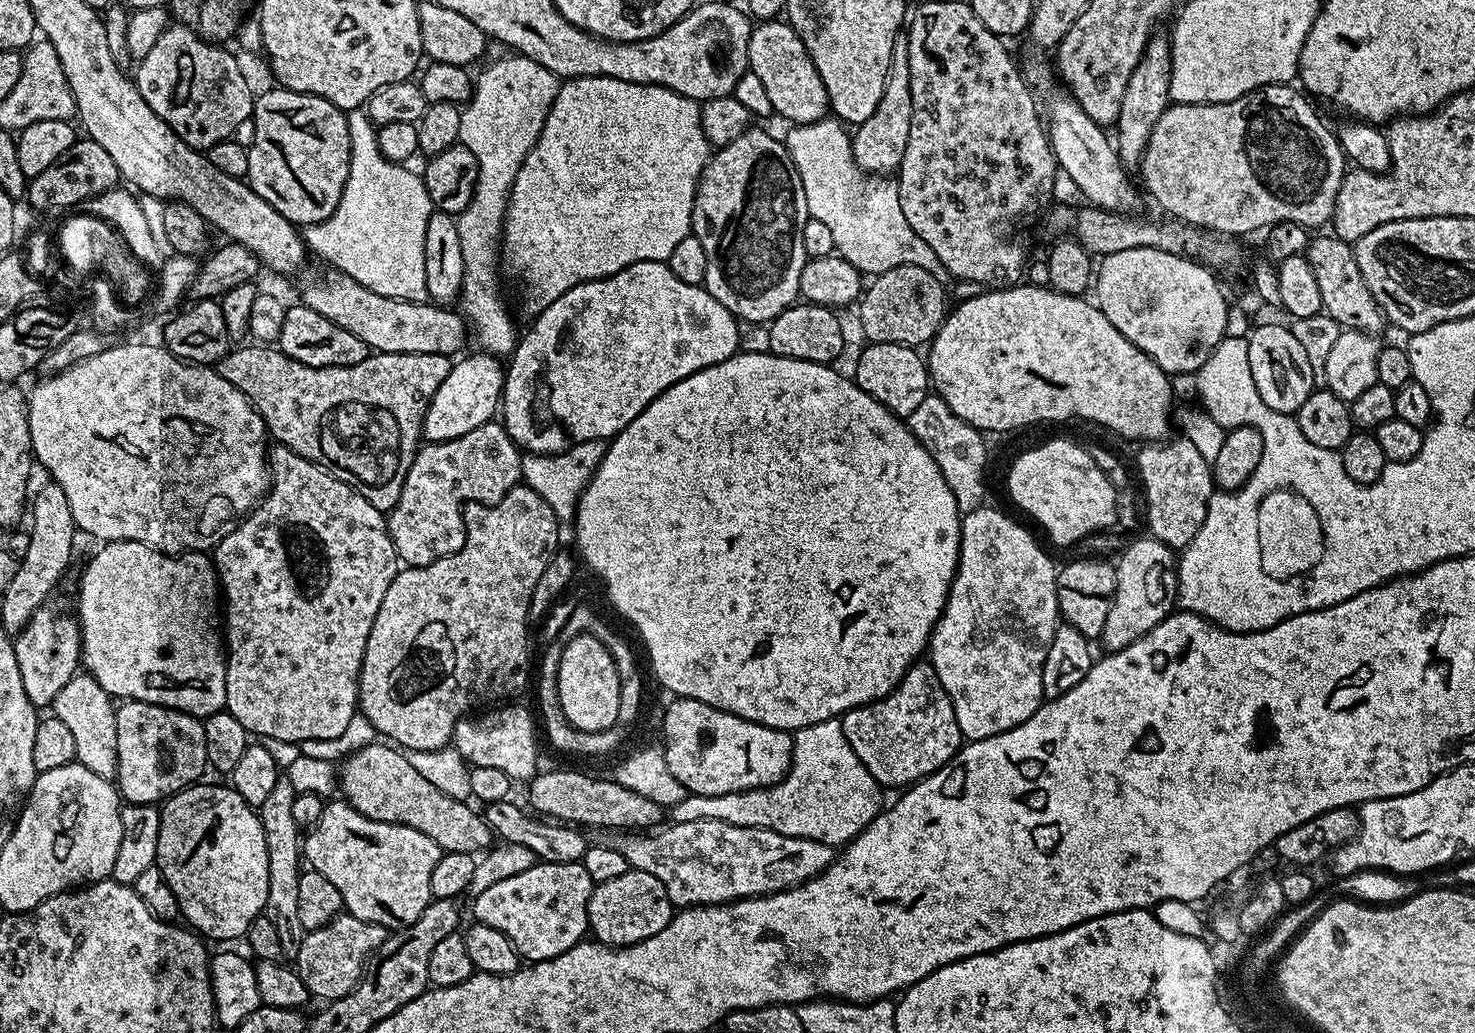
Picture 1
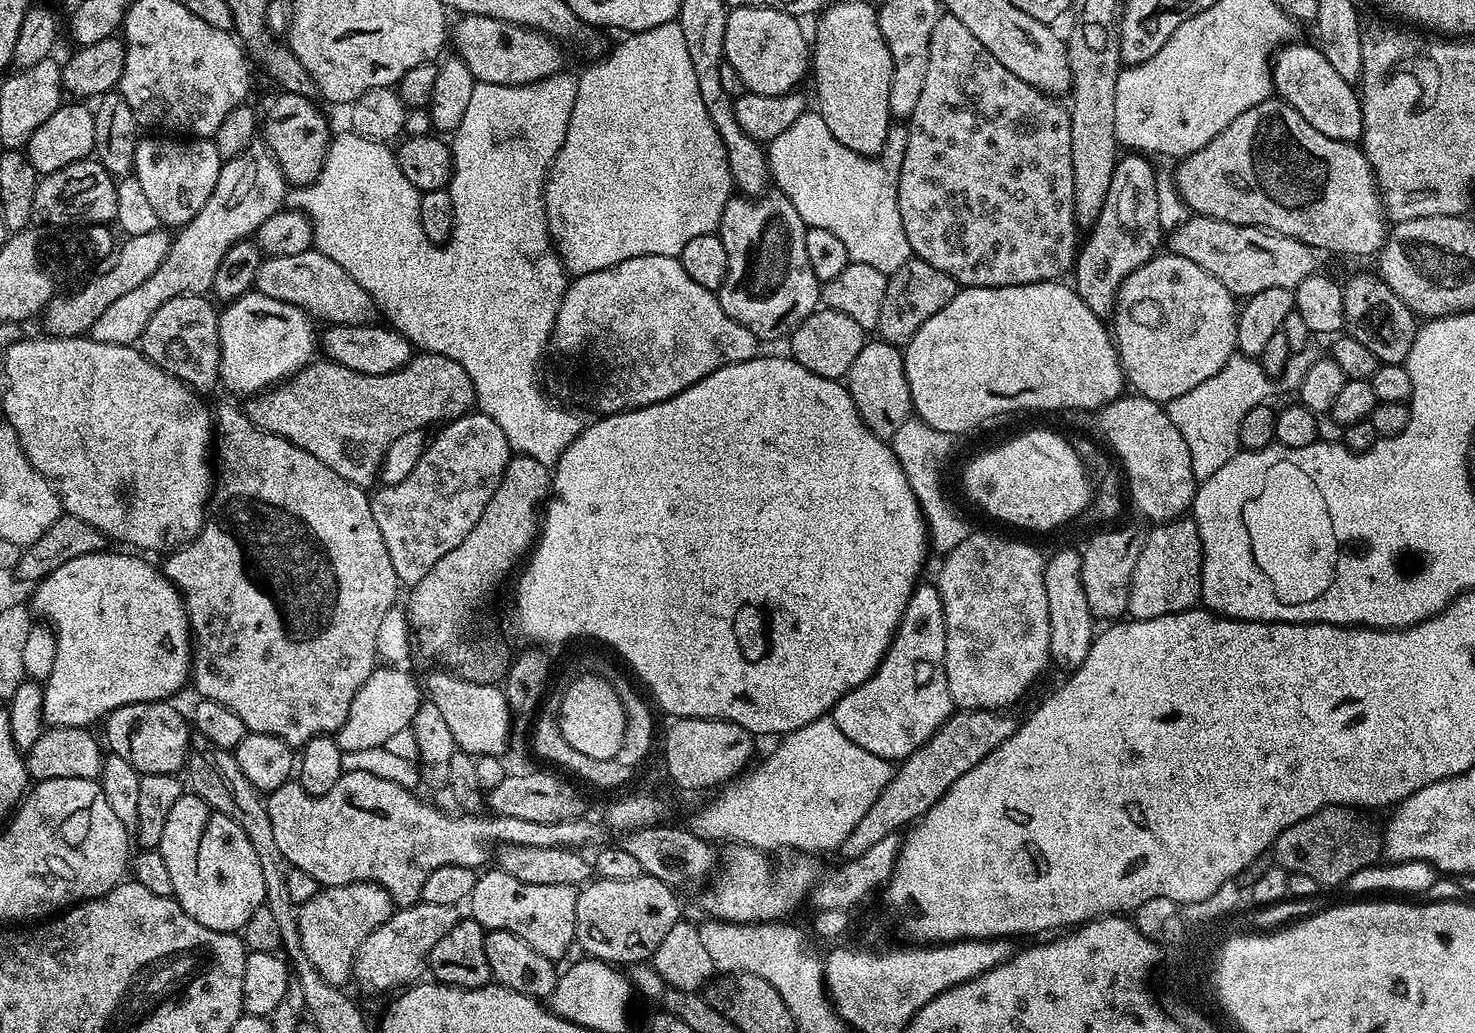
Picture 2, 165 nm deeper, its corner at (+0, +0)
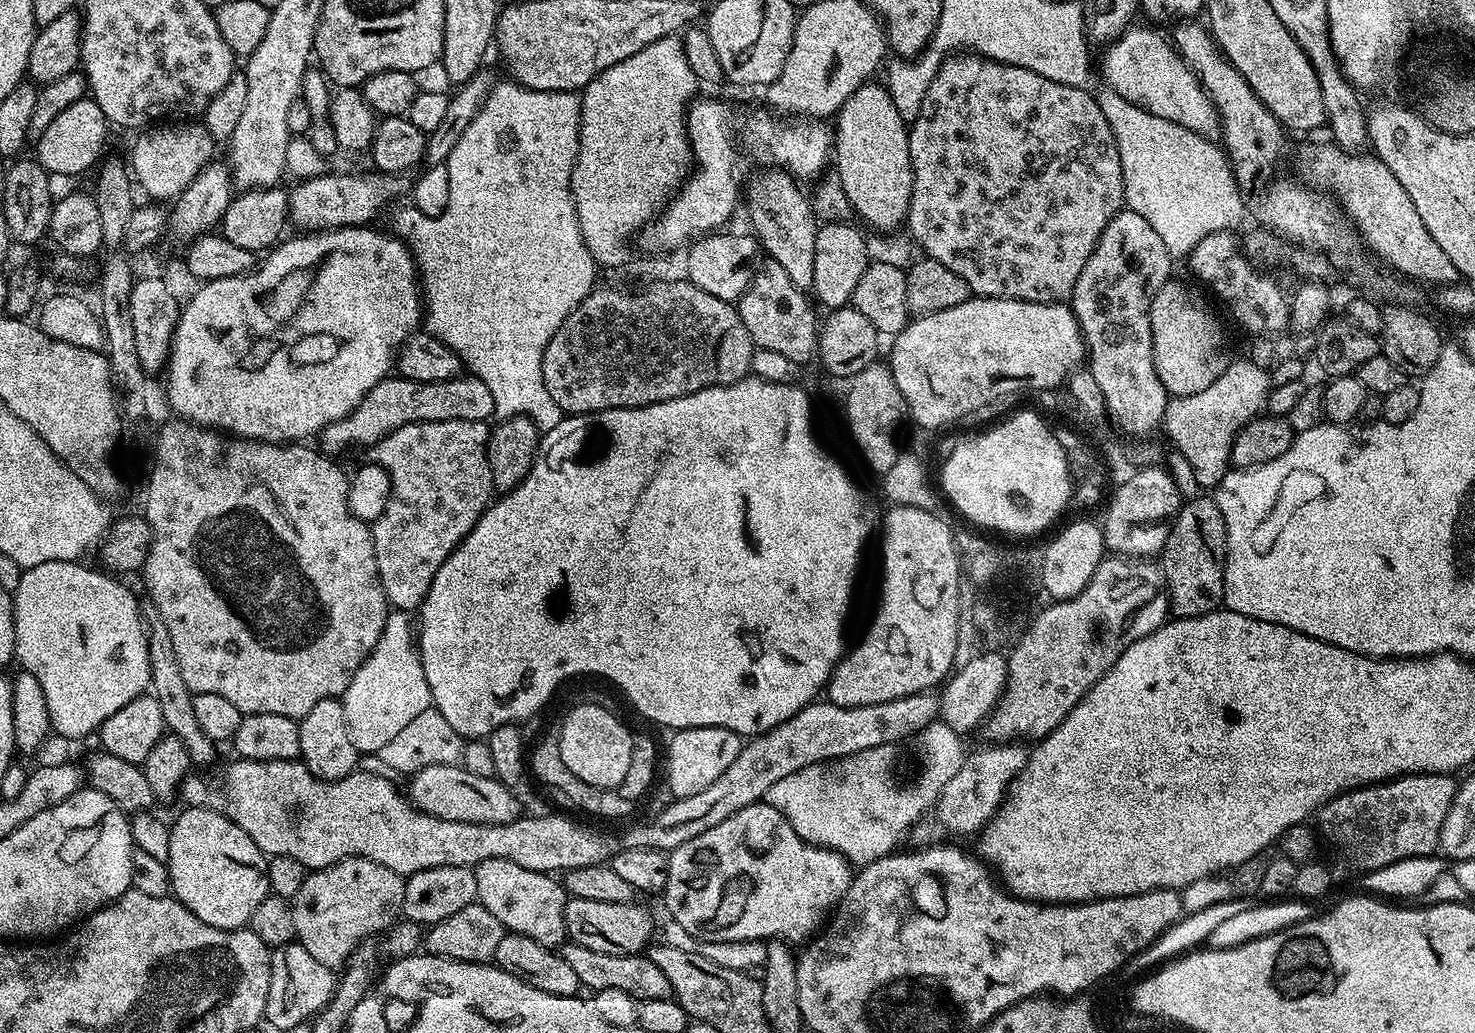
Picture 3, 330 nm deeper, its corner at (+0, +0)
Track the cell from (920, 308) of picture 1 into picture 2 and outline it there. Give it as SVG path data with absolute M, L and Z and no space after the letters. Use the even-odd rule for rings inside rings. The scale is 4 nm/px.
M909 259L900 269L888 276L886 298L882 298L879 335L889 344L908 345L914 334L922 330L925 322L930 322L930 318L938 314L938 310L950 306L957 291L957 282L950 278L950 274L942 274L942 270L930 266L930 262L925 260Z

